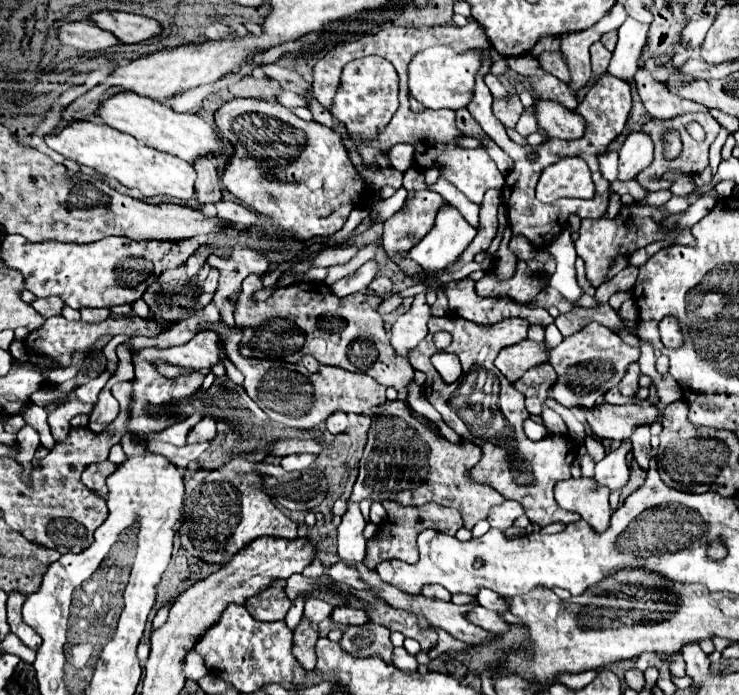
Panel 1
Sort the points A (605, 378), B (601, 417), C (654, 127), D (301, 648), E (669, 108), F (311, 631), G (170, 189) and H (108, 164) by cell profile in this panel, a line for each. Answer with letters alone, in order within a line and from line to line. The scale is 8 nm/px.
A
B
C
D F
E
G H

